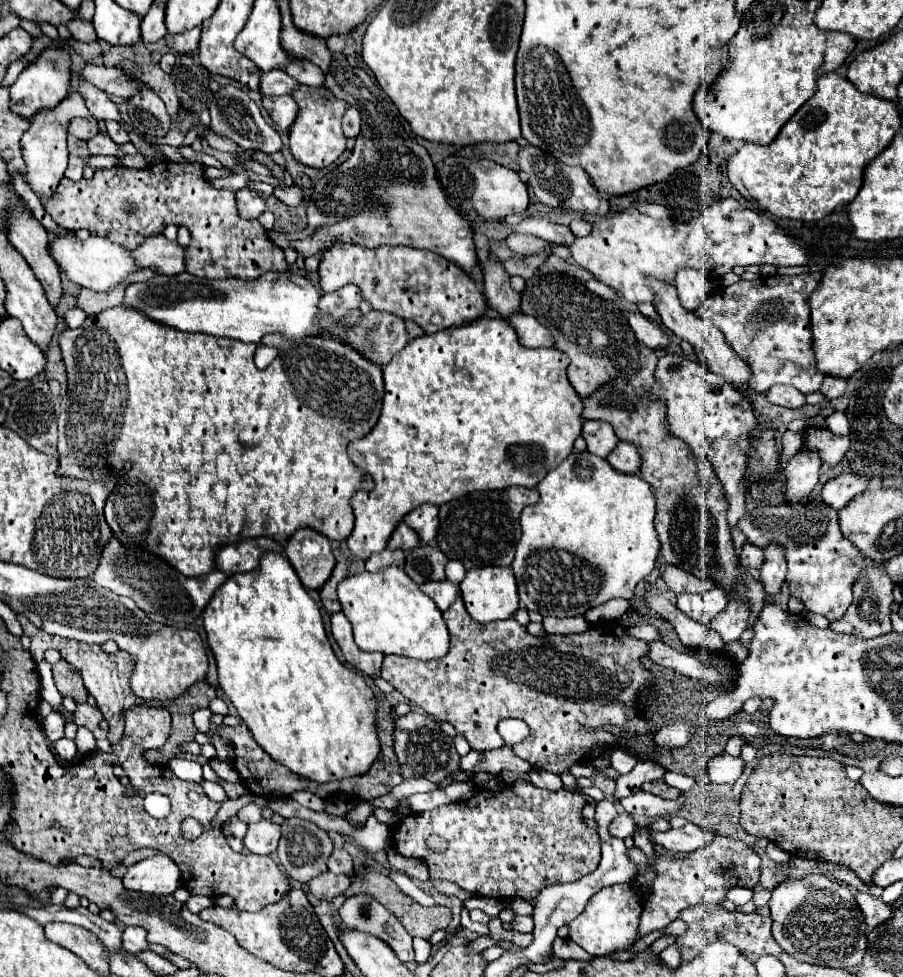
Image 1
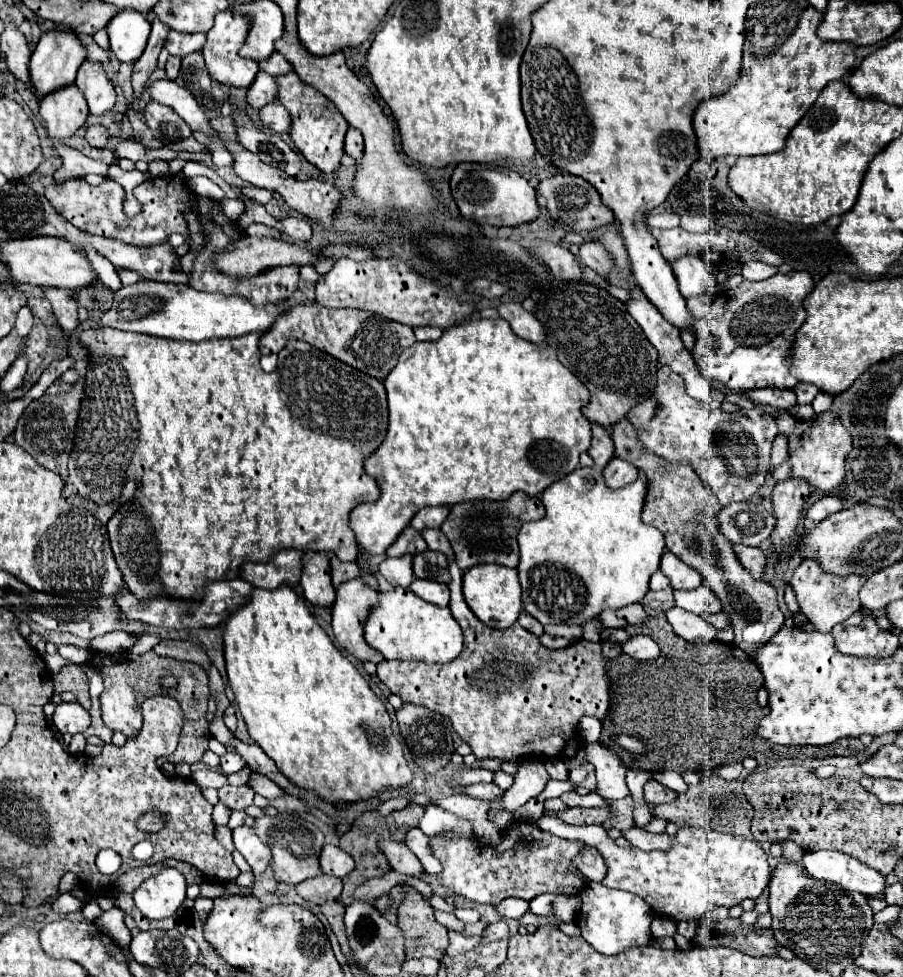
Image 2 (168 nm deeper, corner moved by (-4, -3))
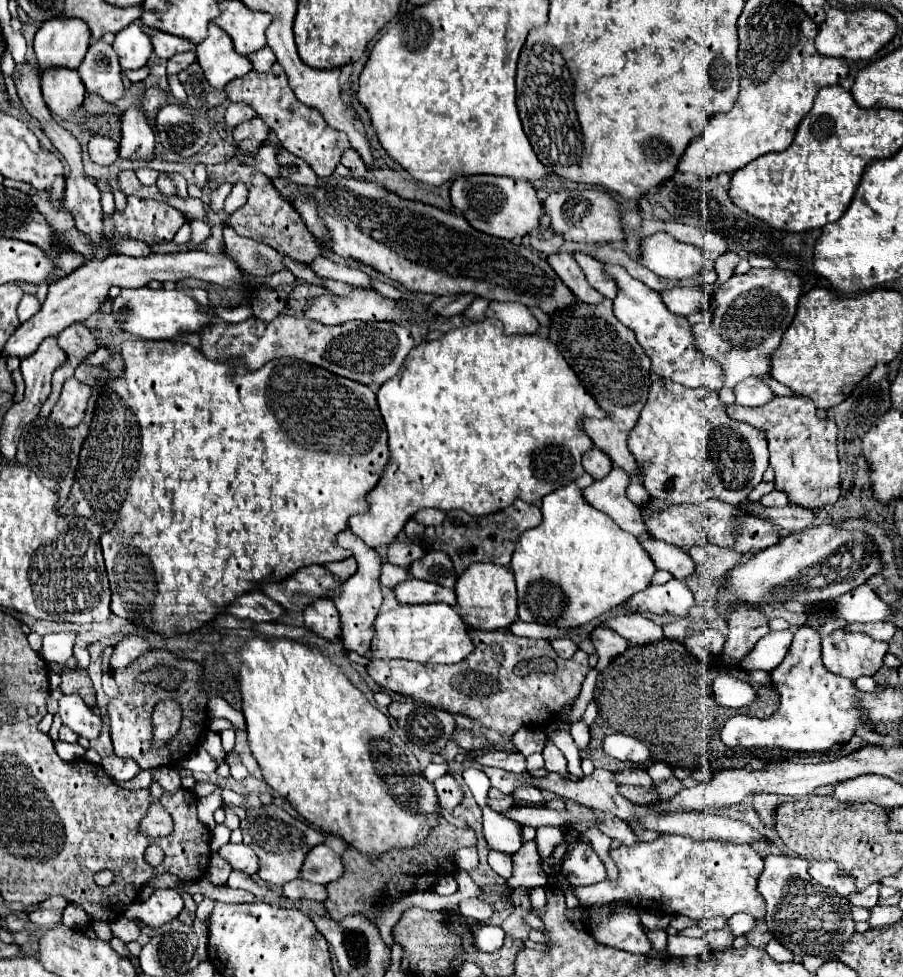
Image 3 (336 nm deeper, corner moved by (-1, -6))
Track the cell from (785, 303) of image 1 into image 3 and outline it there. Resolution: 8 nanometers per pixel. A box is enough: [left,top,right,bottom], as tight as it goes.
[694,268,800,388]

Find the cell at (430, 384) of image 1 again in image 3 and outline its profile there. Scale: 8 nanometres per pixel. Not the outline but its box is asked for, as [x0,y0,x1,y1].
[348,318,606,548]

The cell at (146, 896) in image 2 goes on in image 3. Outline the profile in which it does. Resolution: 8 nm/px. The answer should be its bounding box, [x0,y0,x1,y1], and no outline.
[138,888,184,928]

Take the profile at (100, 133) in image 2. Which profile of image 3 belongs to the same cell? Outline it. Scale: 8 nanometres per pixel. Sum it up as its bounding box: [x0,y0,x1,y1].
[88,136,118,166]

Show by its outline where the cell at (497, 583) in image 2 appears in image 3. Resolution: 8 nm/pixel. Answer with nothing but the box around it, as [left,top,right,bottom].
[454,564,518,630]

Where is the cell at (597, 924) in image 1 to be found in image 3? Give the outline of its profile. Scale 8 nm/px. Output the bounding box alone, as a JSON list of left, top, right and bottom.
[590,908,652,954]

